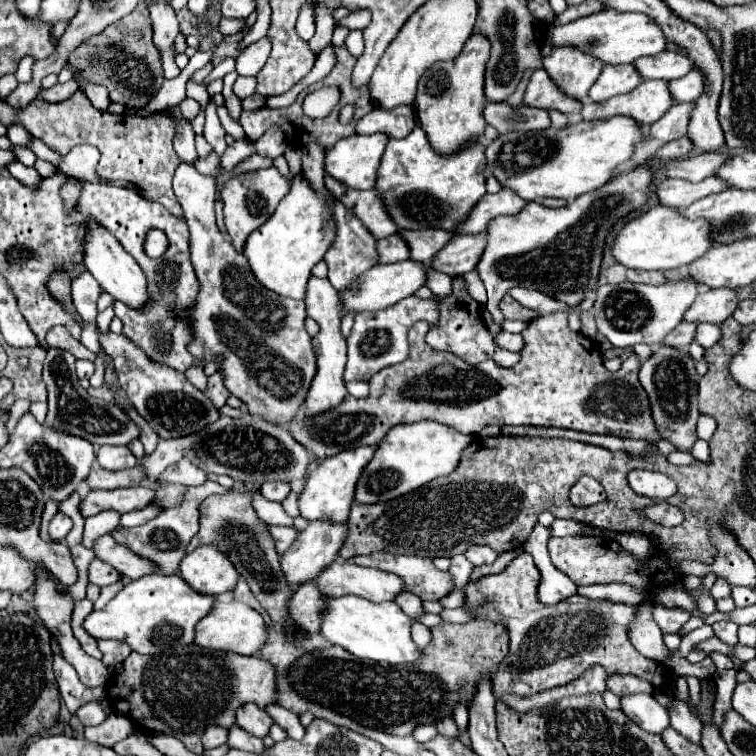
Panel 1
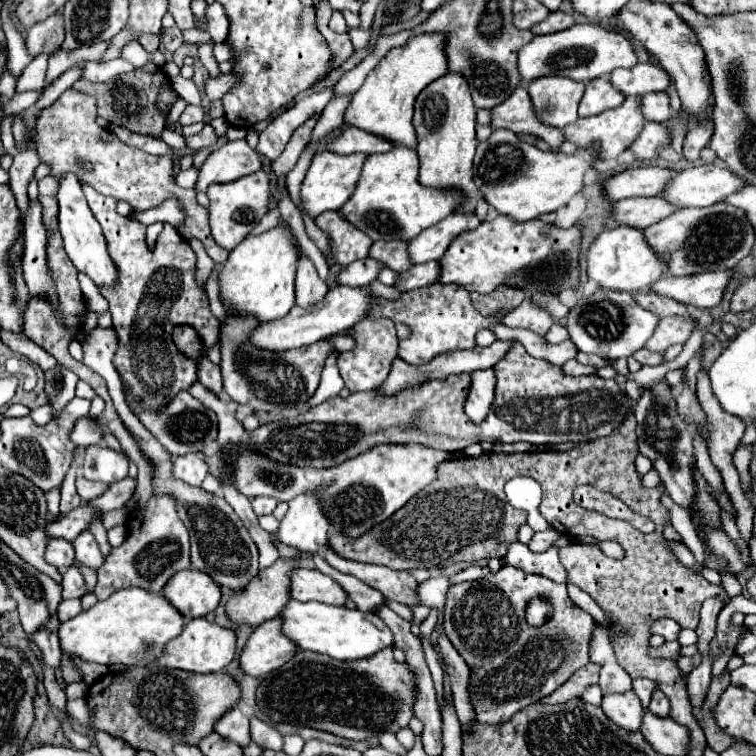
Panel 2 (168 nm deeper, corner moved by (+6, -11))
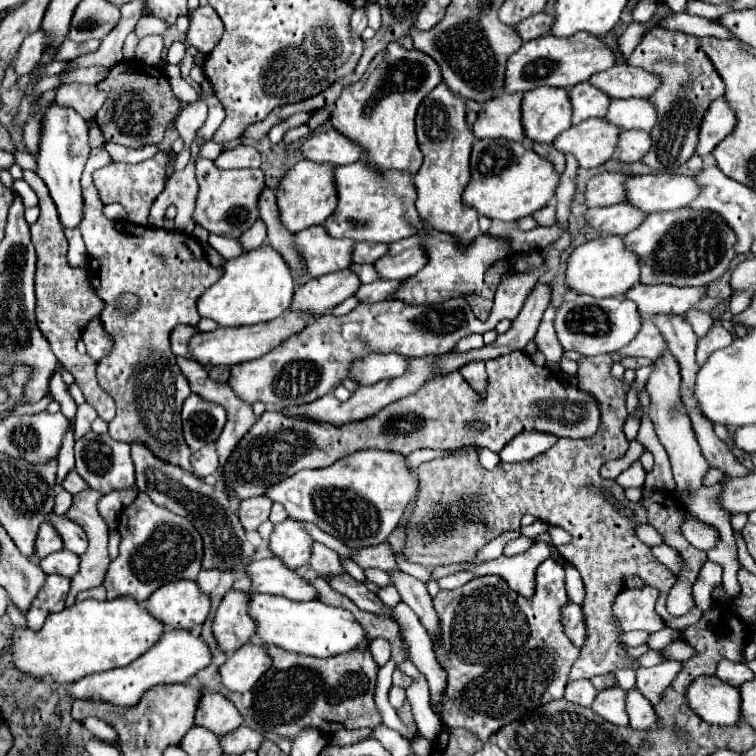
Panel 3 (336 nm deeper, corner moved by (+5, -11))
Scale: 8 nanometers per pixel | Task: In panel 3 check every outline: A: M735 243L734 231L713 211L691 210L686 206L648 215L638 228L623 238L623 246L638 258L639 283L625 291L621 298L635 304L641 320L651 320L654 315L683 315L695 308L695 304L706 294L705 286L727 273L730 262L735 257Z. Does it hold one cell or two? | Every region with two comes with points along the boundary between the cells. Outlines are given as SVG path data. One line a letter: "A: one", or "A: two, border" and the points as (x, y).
A: two, border (639, 283), (642, 282), (647, 285), (665, 283), (678, 286), (704, 286)

